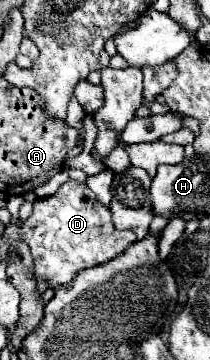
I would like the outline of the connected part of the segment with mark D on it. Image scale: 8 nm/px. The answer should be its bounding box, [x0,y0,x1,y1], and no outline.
[23,180,137,292]

